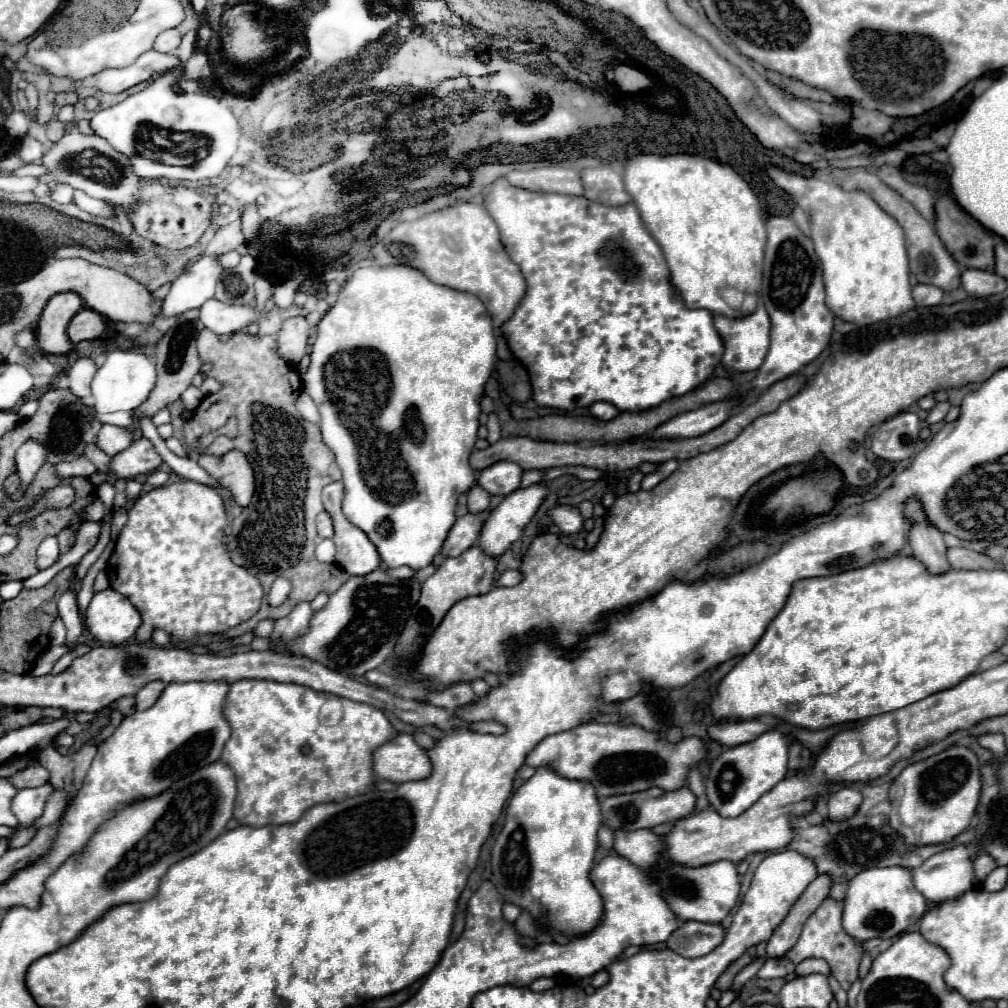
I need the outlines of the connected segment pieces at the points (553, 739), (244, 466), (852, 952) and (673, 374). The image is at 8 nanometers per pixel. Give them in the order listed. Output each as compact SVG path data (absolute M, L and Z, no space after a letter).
M583 723L569 731L549 735L537 743L527 755L529 767L549 765L567 779L593 781L599 797L637 793L649 787L675 791L687 783L687 771L703 761L707 749L697 737L683 739L679 745L669 745L663 737L649 733L637 725L619 723Z
M231 449L221 457L215 455L201 455L199 465L215 479L227 487L235 499L237 505L247 507L253 493L255 493L255 479L253 479L253 467L247 461L245 453Z
M827 897L821 903L821 907L817 907L817 911L813 915L809 915L797 943L783 957L795 965L801 963L803 959L809 959L809 957L825 959L829 963L835 979L847 991L851 987L851 983L859 977L859 963L861 963L863 951L861 951L861 943L857 939L853 939L851 935L847 935L845 929L841 927L841 913L843 913L843 901L835 901L835 899Z
M497 179L491 183L487 195L485 195L485 207L495 219L501 235L501 245L505 247L505 253L511 257L513 263L519 265L527 291L521 303L517 305L515 313L511 319L503 323L503 335L507 339L509 351L513 353L515 359L519 359L531 377L533 385L533 399L537 405L553 407L559 411L573 411L573 409L585 409L595 401L607 401L615 405L619 411L645 411L649 407L657 407L659 403L679 397L701 385L713 375L713 369L721 363L725 343L721 335L717 333L713 325L713 315L707 309L687 309L681 295L677 289L671 285L671 275L663 257L661 247L657 241L645 231L645 225L637 213L637 207L633 203L621 205L621 207L607 207L601 203L593 203L585 197L575 197L575 195L557 195L557 193L537 193L537 191L527 191L521 187L509 185L507 179Z

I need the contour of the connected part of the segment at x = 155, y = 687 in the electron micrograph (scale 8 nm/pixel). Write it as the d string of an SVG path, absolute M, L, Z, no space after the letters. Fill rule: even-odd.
M151 681L151 683L147 683L137 695L135 695L135 701L137 701L137 709L139 711L143 711L143 709L149 709L157 699L159 699L159 695L163 693L163 689L165 689L165 683L163 681Z

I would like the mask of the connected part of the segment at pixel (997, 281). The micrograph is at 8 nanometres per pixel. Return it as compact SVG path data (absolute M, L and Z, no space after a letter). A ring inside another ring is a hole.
M965 269L961 273L961 285L973 297L989 297L995 293L1003 293L1007 287L1007 279L989 271Z

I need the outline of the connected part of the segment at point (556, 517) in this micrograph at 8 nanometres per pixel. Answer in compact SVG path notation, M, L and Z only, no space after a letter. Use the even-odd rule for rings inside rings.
M559 505L555 509L549 511L551 519L555 521L555 525L567 533L567 535L573 535L573 533L579 533L583 531L583 517L579 513L577 507L571 507L571 505Z

